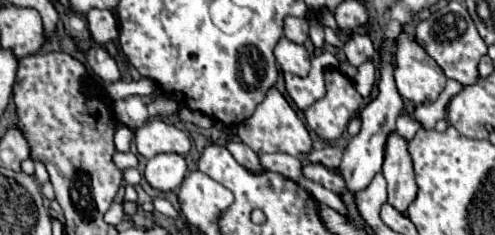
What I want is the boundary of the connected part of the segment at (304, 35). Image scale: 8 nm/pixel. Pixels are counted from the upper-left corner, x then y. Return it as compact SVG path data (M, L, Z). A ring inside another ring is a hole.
M284 17L284 37L294 43L304 43L308 39L308 23L304 17Z

